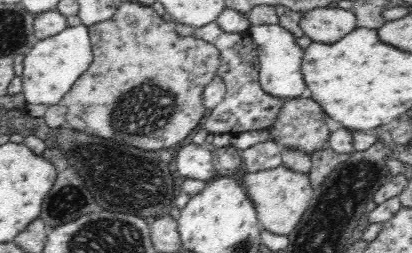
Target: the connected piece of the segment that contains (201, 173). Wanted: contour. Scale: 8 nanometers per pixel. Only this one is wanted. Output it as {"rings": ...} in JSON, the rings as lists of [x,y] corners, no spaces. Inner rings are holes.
{"rings":[[[189,140],[179,147],[176,154],[177,172],[183,179],[209,182],[218,177],[212,162],[212,152],[205,146],[197,146]]]}

